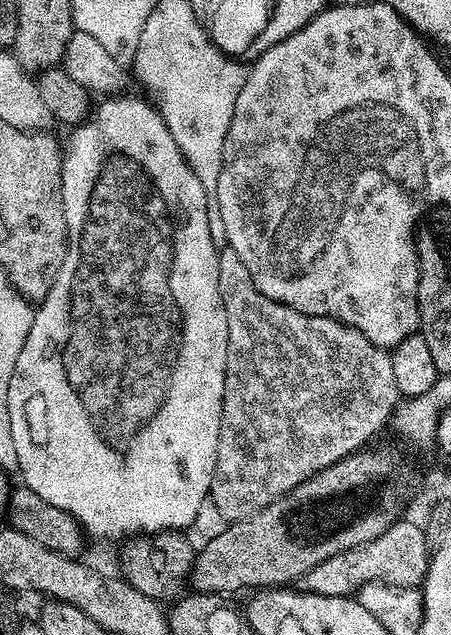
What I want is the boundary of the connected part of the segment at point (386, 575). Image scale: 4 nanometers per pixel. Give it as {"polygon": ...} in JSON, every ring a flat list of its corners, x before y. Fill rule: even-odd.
{"polygon":[[408,519,394,521,377,539,365,543,361,547,353,547,349,551,341,551,341,555,333,555,325,559,325,563,317,563,313,571,301,578,301,585,306,592,330,597,349,597,358,594,359,588,370,581,380,581,382,585,400,585,401,587,422,586,423,576,427,573,429,546,425,541,422,528]]}

